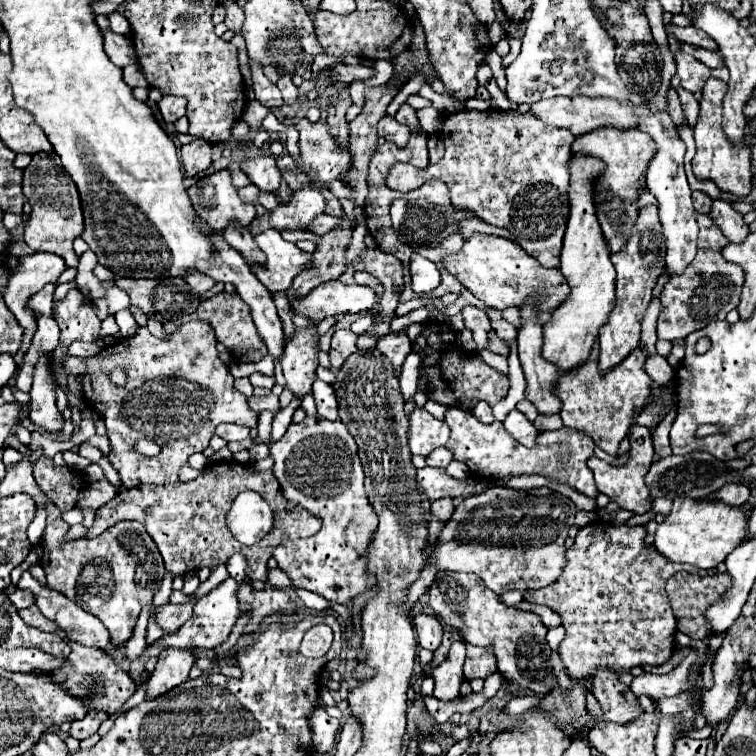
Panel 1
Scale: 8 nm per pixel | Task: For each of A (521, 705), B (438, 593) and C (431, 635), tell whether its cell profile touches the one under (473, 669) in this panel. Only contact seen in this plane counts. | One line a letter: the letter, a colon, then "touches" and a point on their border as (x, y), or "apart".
A: apart
B: touches (486, 648)
C: apart

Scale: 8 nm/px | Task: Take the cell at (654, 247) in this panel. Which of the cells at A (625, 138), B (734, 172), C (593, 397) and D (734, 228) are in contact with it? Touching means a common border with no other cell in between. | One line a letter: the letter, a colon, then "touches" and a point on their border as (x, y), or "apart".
A: touches (630, 235)
B: apart
C: touches (616, 365)
D: apart

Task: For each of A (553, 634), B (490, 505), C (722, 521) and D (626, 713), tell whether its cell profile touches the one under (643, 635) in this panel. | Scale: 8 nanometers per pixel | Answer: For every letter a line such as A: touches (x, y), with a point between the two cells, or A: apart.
A: touches (564, 636)
B: touches (556, 579)
C: touches (668, 558)
D: touches (601, 668)

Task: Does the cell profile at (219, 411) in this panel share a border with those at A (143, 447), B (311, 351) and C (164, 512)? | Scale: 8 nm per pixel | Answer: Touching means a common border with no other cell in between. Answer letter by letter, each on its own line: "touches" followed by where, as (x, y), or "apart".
A: touches (145, 454)
B: apart
C: touches (149, 483)

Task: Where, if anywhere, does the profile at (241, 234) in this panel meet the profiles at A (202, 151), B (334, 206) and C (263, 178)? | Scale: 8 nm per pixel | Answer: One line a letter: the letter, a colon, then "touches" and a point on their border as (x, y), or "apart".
A: apart
B: apart
C: apart

